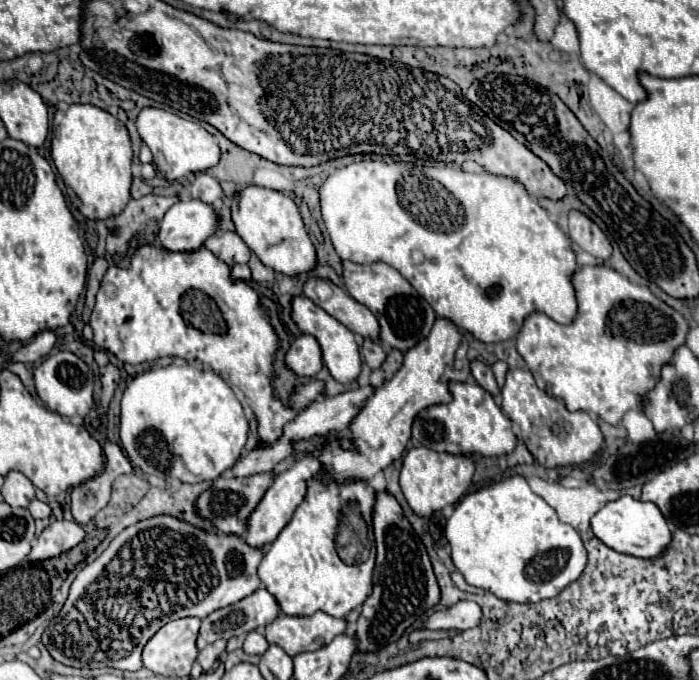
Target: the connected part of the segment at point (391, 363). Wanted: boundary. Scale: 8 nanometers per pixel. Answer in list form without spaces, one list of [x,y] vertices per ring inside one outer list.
[[[391,349],[391,351],[387,353],[387,359],[385,359],[385,363],[383,363],[385,379],[391,379],[391,375],[395,375],[395,371],[401,367],[401,363],[403,363],[403,353],[401,353],[401,351],[395,351],[395,349]]]

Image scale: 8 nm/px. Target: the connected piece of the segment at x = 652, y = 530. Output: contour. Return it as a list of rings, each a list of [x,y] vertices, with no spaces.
[[[623,495],[617,501],[609,501],[591,519],[591,529],[607,547],[639,559],[657,559],[659,555],[663,555],[663,551],[671,545],[671,539],[673,539],[669,525],[661,515],[659,507],[655,503],[637,501],[629,495]]]

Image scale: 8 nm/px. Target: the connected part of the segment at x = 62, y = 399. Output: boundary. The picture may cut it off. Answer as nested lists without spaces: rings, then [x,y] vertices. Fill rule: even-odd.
[[[59,351],[41,363],[35,369],[33,377],[35,377],[37,395],[51,411],[65,415],[65,417],[73,417],[73,415],[85,417],[89,413],[93,405],[93,375],[89,367],[77,355],[69,351]]]

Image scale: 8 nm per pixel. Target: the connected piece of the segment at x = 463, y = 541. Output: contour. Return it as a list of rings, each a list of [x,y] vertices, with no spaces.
[[[511,475],[499,483],[465,495],[447,519],[445,537],[451,545],[453,565],[469,585],[483,587],[499,599],[515,603],[537,603],[541,599],[555,597],[581,575],[587,563],[587,551],[579,533],[571,525],[563,523],[557,511],[535,495],[521,475]]]

